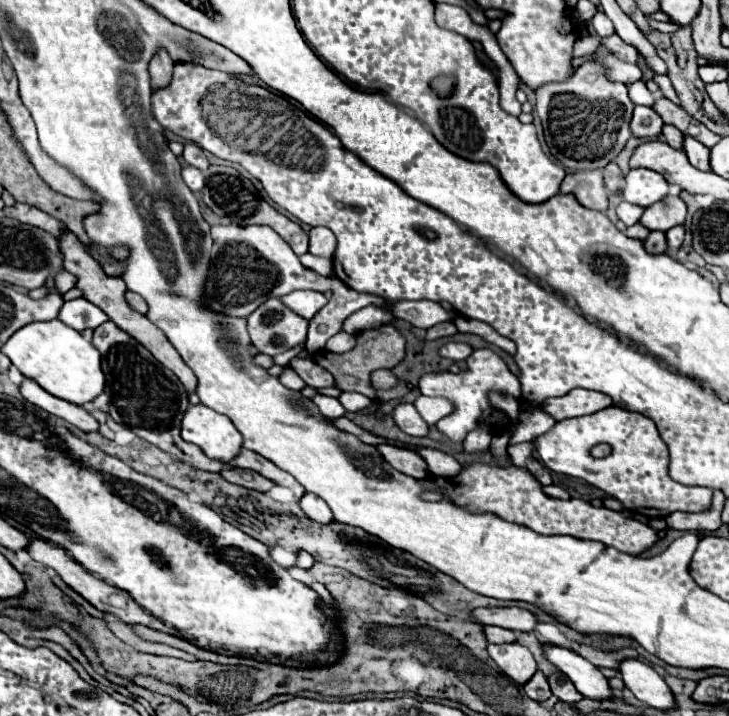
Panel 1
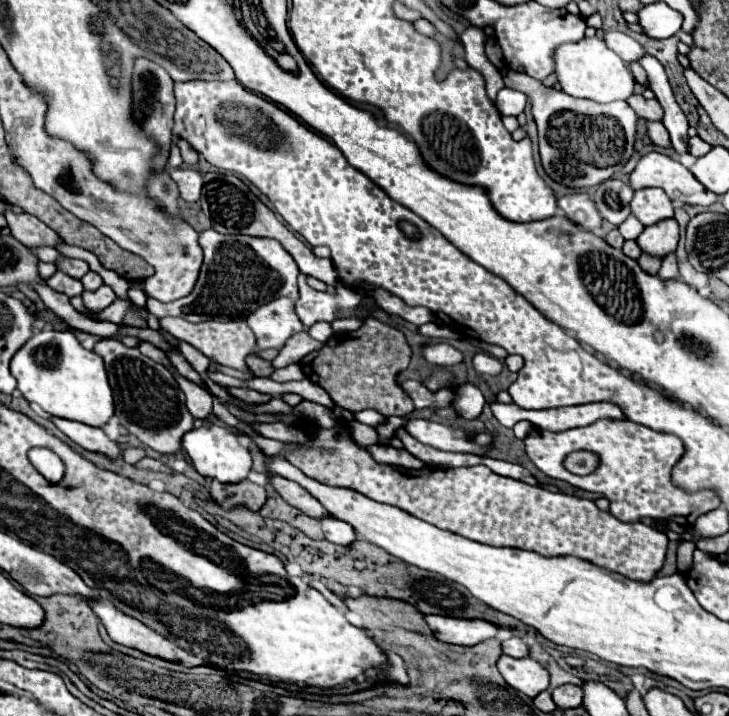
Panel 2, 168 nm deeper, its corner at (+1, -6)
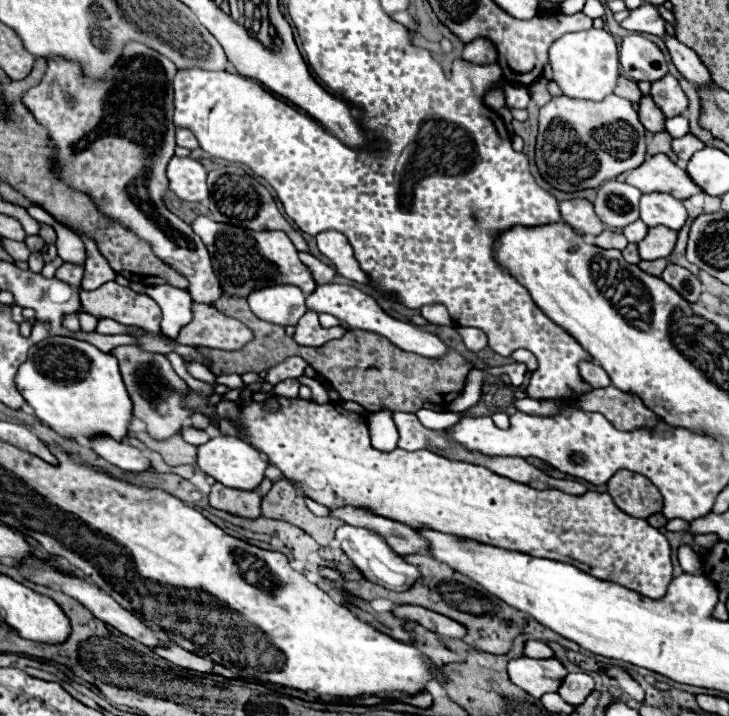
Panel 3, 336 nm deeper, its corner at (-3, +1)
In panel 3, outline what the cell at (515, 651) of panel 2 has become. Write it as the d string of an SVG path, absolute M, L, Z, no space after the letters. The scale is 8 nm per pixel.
M526 640L524 656L530 656L530 658L552 658L554 654L544 642L540 642L540 640Z

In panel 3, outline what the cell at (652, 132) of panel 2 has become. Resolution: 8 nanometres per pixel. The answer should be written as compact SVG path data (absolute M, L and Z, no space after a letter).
M644 96L644 98L640 100L640 110L638 110L638 114L640 114L640 122L644 124L644 128L646 128L648 132L656 134L656 132L664 132L664 130L666 130L666 116L664 116L664 112L654 104L654 100L652 100L650 96Z

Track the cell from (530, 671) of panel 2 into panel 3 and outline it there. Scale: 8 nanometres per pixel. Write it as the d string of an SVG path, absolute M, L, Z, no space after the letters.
M520 656L508 662L508 674L510 680L524 692L528 692L534 698L540 698L546 692L558 690L566 676L566 670L556 658L536 660Z

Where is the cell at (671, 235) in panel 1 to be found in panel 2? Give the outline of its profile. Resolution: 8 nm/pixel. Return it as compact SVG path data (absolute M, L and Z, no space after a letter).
M668 255L664 261L662 261L662 267L658 271L658 277L660 279L676 279L678 277L678 265L676 265L676 255Z

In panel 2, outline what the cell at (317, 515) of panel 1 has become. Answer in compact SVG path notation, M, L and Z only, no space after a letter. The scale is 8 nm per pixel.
M326 517L326 519L320 519L320 523L322 523L322 531L330 543L350 547L356 541L354 529L344 521L338 521L336 517Z

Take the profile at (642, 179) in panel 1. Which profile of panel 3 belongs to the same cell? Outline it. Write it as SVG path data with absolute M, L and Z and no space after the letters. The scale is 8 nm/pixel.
M650 192L644 194L639 202L640 218L646 222L646 226L658 226L664 224L672 230L680 230L688 218L686 208L680 200L666 192Z

